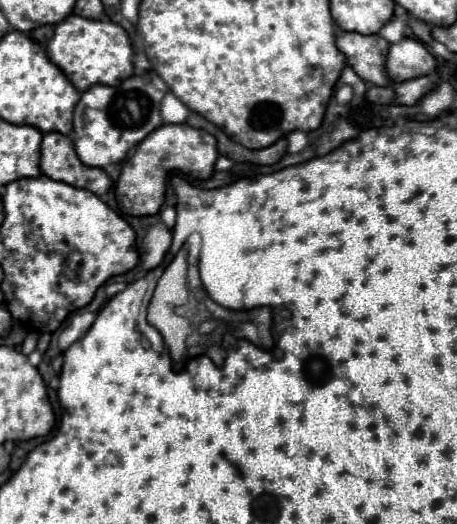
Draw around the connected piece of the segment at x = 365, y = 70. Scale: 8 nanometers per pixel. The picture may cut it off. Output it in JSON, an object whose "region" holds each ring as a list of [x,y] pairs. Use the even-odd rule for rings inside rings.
{"region":[[[343,33],[335,39],[335,45],[347,57],[347,63],[363,81],[381,87],[391,83],[385,73],[385,55],[389,43],[381,35]]]}

